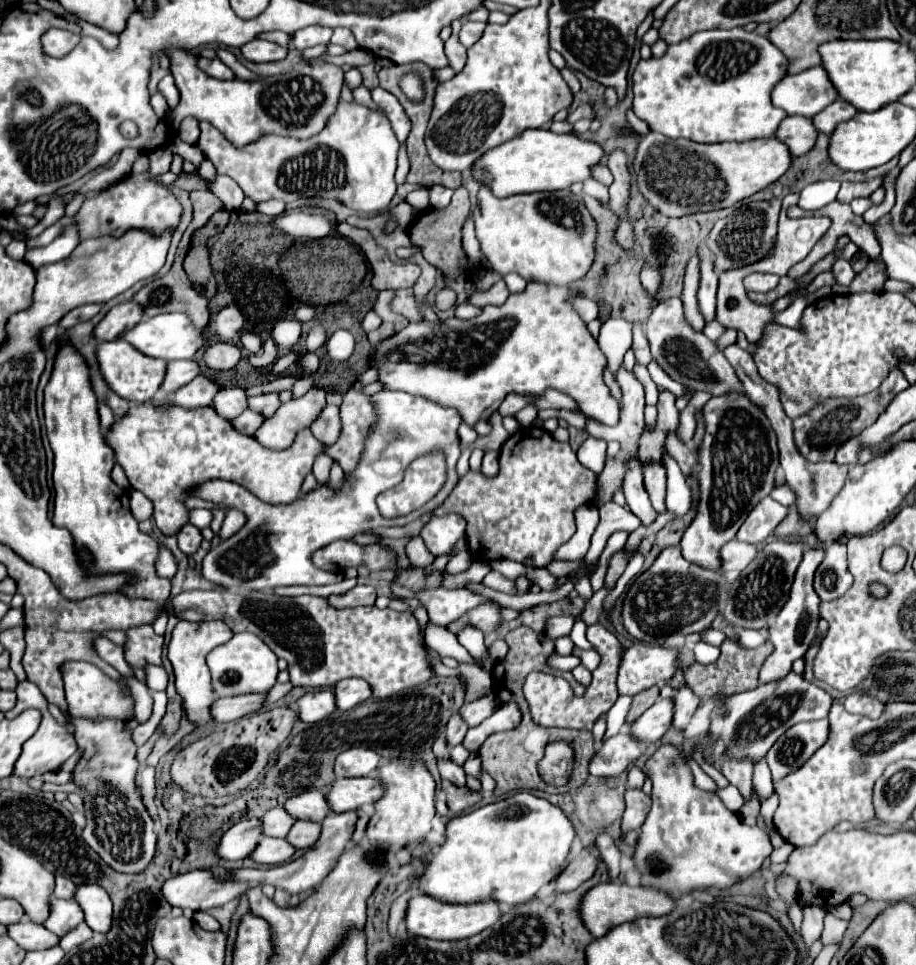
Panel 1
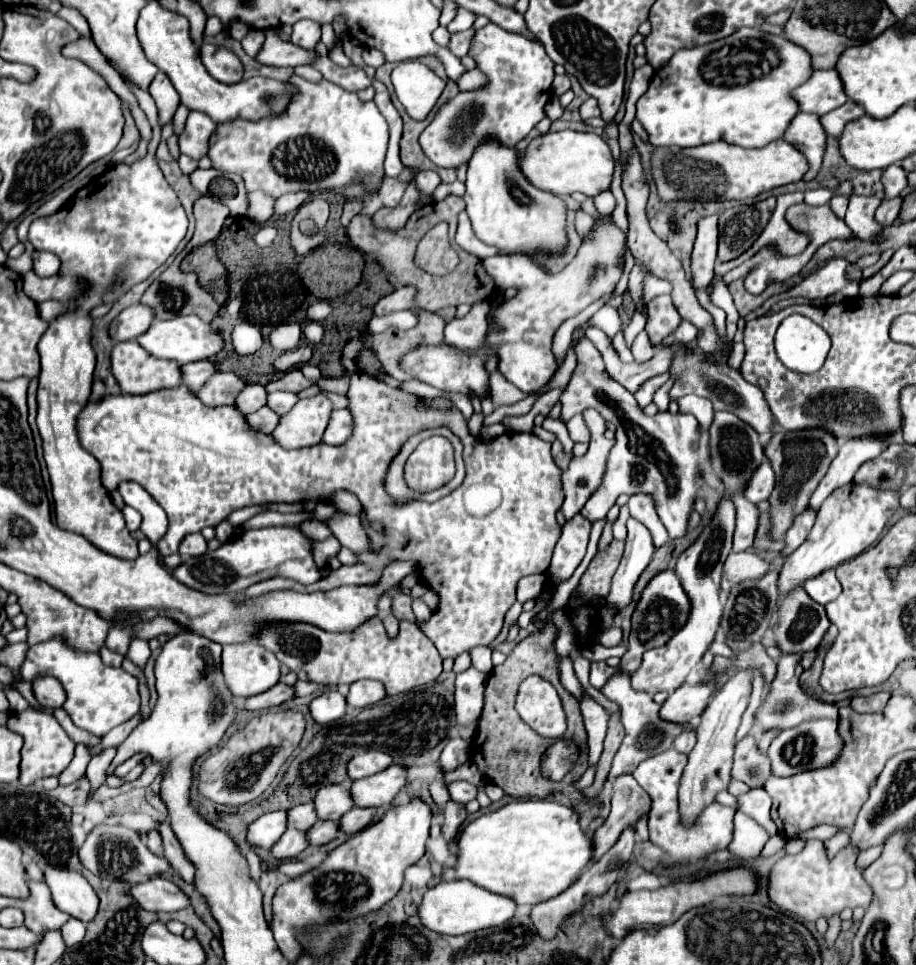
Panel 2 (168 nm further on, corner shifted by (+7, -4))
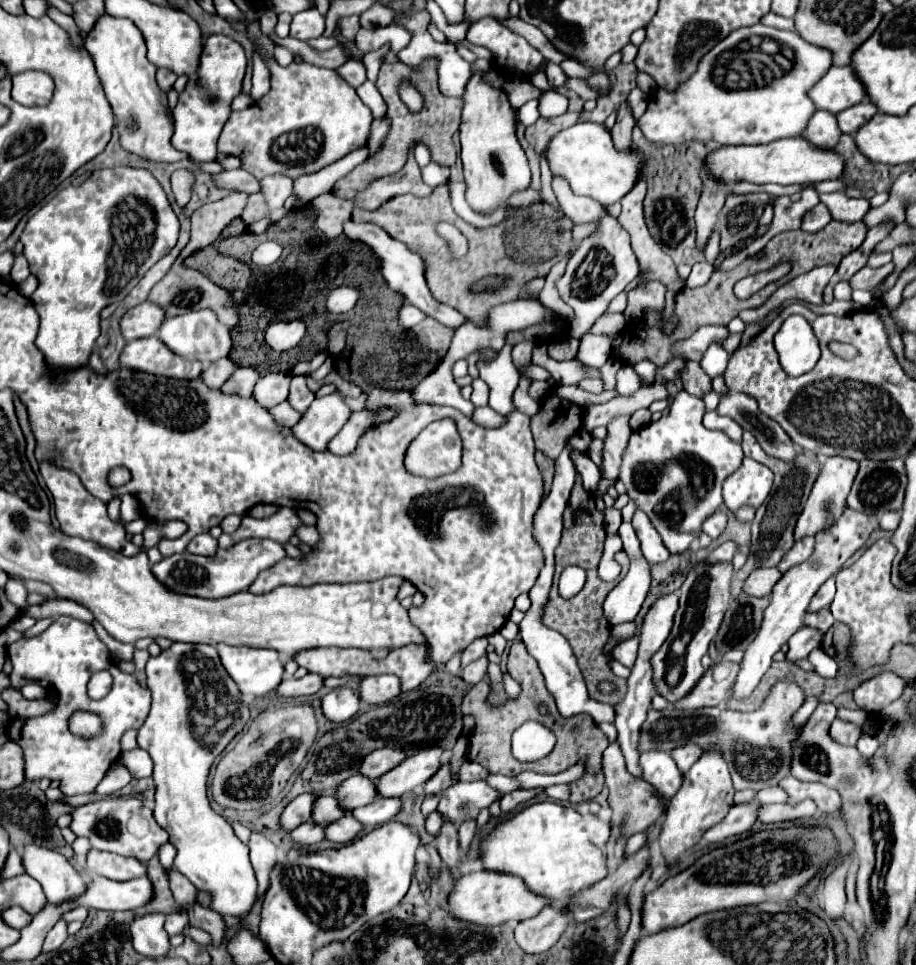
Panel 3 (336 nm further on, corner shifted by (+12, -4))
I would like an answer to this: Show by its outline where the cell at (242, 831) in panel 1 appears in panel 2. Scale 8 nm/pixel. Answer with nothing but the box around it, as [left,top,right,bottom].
[246,810,286,848]

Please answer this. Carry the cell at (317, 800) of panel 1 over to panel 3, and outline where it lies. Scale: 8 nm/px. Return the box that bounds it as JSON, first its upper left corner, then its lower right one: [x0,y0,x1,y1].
[337,774,377,810]

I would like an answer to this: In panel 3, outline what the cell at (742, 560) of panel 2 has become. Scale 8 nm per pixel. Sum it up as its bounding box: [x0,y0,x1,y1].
[745,568,783,598]

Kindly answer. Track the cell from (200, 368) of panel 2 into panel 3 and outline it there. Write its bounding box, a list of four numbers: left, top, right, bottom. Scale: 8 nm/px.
[201,358,237,388]

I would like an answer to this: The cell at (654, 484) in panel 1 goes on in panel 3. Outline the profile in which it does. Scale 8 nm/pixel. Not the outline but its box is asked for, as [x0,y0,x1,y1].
[633,510,671,566]

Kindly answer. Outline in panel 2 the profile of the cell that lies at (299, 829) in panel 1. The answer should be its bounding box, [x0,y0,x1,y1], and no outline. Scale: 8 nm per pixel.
[306,820,338,846]

